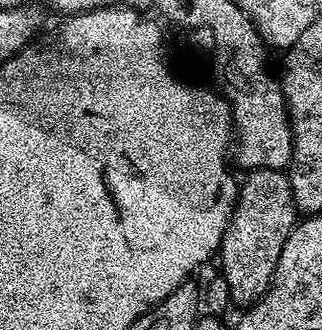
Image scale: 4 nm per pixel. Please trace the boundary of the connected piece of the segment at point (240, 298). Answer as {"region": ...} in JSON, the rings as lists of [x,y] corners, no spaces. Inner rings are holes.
{"region":[[[250,170],[243,177],[238,186],[236,207],[232,210],[232,218],[228,221],[218,251],[218,263],[220,262],[220,270],[224,273],[224,282],[228,285],[228,294],[232,297],[233,304],[239,308],[252,306],[270,288],[272,277],[278,268],[278,256],[282,256],[282,244],[286,244],[292,227],[298,221],[290,180],[285,171]]]}

